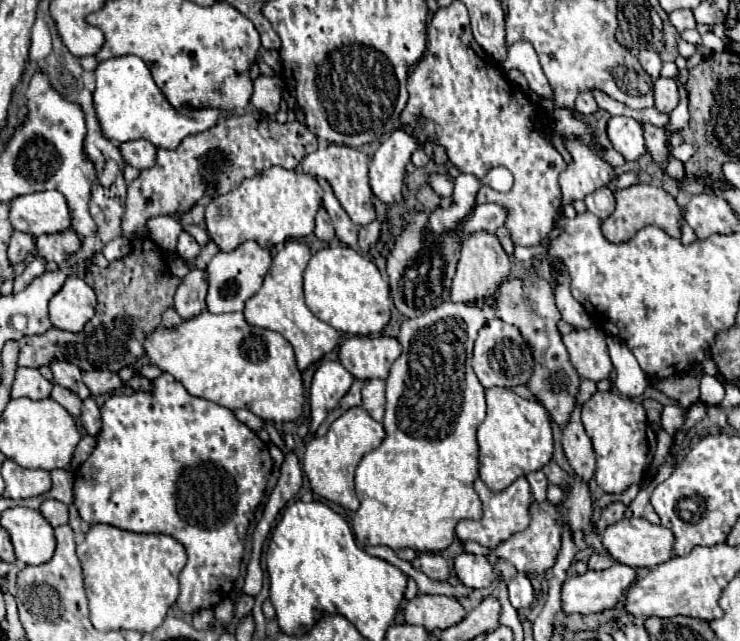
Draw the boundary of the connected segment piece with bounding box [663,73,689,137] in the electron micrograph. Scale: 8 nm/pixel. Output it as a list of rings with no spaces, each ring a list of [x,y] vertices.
[[[679,73],[673,77],[677,81],[677,87],[679,87],[679,105],[675,107],[675,111],[669,113],[669,121],[667,125],[663,127],[667,137],[671,137],[673,133],[679,133],[683,131],[687,125],[689,125],[689,111],[687,111],[687,91],[685,91],[685,85],[681,83],[679,79]]]

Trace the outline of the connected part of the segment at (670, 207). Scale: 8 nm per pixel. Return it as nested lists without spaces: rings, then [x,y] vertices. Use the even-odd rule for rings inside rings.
[[[639,183],[639,185],[633,185],[633,187],[617,191],[615,199],[617,199],[615,211],[601,223],[601,229],[603,229],[603,235],[605,235],[607,241],[625,243],[645,225],[657,225],[657,227],[665,229],[669,235],[673,235],[673,237],[681,235],[681,231],[679,231],[681,207],[677,205],[677,201],[663,187]]]

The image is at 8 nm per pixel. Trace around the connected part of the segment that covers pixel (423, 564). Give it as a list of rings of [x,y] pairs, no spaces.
[[[423,553],[423,555],[417,555],[417,559],[411,565],[415,569],[423,571],[433,581],[447,581],[449,579],[447,561],[439,553]]]

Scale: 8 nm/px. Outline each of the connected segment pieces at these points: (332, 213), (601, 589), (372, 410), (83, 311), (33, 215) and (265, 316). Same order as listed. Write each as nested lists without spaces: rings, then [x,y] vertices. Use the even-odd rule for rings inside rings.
[[[319,179],[319,183],[321,183],[321,187],[325,189],[323,207],[327,209],[331,221],[333,221],[333,227],[335,227],[335,233],[337,233],[339,241],[345,243],[345,245],[349,245],[349,247],[355,247],[355,245],[357,245],[357,231],[359,231],[357,225],[351,223],[349,215],[345,213],[345,209],[343,209],[343,207],[339,205],[339,201],[335,199],[329,183],[327,183],[327,181],[321,181],[321,179]]]
[[[613,563],[613,567],[605,571],[587,571],[583,575],[571,575],[561,587],[563,613],[589,615],[589,613],[601,613],[601,611],[613,609],[619,603],[619,599],[625,595],[625,591],[629,589],[633,579],[635,579],[635,569],[621,563]]]
[[[367,379],[363,385],[363,409],[375,419],[381,421],[385,413],[385,381]]]
[[[69,277],[61,291],[49,301],[49,317],[53,327],[79,333],[95,315],[95,293],[79,277]]]
[[[59,191],[21,195],[9,205],[9,221],[15,231],[39,237],[71,227],[69,207]]]
[[[295,239],[287,241],[285,247],[279,249],[279,253],[275,255],[275,261],[269,273],[265,275],[261,289],[251,299],[247,299],[243,307],[243,315],[249,325],[277,331],[293,345],[299,371],[305,371],[309,365],[317,363],[321,357],[325,357],[339,345],[339,333],[331,325],[319,321],[305,305],[303,271],[309,259],[311,259],[311,253],[305,243],[295,241]]]

